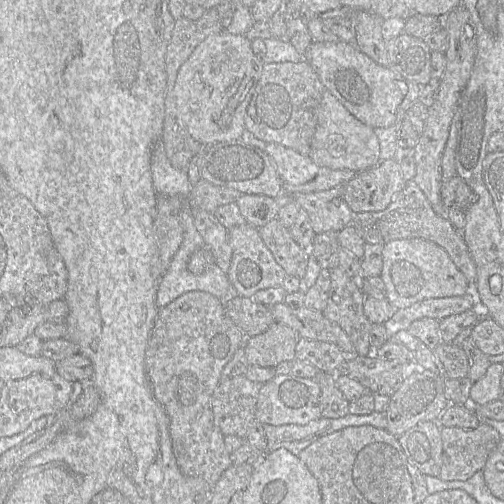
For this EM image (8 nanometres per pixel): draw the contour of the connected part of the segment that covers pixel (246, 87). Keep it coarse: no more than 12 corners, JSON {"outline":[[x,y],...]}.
{"outline":[[213,34],[179,68],[179,116],[207,146],[241,138],[263,67]]}

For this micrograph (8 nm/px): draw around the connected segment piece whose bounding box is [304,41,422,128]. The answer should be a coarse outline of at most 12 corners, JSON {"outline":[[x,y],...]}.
{"outline":[[346,42],[304,55],[362,123],[397,125],[422,86]]}

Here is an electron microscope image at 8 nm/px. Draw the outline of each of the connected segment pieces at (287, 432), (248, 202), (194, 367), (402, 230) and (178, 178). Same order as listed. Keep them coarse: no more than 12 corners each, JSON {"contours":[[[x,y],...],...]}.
{"contours":[[[385,412],[318,418],[304,425],[262,424],[267,453],[298,456],[315,440],[350,426],[386,429]],[[241,194],[236,204],[260,228],[277,217],[276,199]],[[189,291],[159,309],[145,370],[176,463],[232,465],[211,399],[243,332]],[[413,180],[386,209],[355,213],[366,243],[422,238],[448,253],[469,284],[476,265],[461,231]],[[162,138],[152,149],[151,177],[159,196],[187,198],[187,170],[171,165]]]}

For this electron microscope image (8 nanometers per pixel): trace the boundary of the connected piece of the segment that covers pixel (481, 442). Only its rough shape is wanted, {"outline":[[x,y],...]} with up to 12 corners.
{"outline":[[483,423],[442,427],[439,478],[466,481],[502,440]]}

